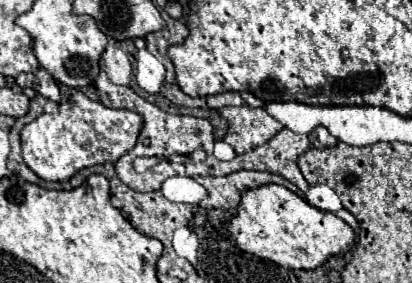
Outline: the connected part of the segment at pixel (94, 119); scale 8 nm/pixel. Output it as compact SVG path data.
M76 90L66 102L58 104L56 112L40 114L22 128L22 156L26 166L42 180L62 182L82 168L116 162L134 148L142 126L144 118L138 112L108 108L102 102L90 100L82 90Z

